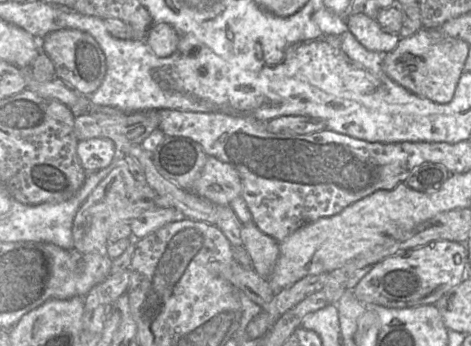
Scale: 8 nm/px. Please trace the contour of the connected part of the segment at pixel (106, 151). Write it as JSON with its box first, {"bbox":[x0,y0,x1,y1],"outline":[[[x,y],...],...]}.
{"bbox":[76,138,117,173],"outline":[[[89,138],[78,141],[76,152],[84,170],[91,173],[108,167],[117,149],[110,139]]]}

